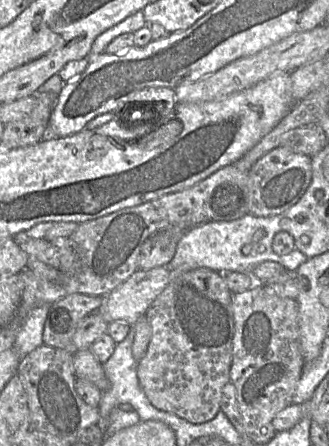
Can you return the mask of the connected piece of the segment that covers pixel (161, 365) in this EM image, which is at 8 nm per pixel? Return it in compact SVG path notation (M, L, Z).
M197 268L183 272L174 277L167 287L157 296L157 298L149 306L146 317L151 325L151 340L145 356L138 362L138 379L151 404L164 411L176 414L177 416L191 422L204 423L219 412L221 406L221 397L223 387L231 380L230 369L232 363L232 344L234 335L234 318L232 311L232 293L228 289L225 281L220 274L209 268Z

